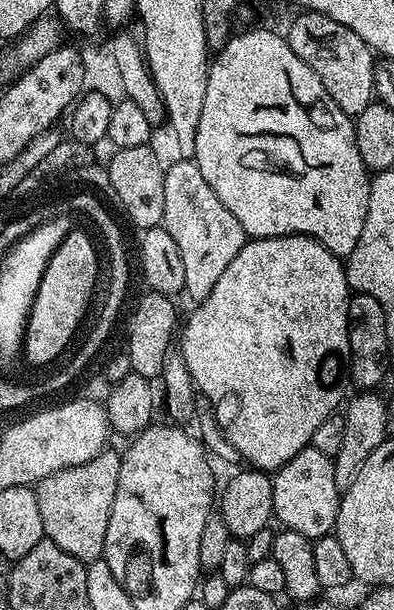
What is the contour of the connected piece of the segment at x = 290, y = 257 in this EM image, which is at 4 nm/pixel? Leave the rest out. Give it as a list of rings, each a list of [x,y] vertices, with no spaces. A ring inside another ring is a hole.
[[[270,236],[269,238],[251,238],[237,250],[237,258],[225,266],[221,278],[217,278],[217,286],[209,293],[209,298],[198,301],[191,312],[191,317],[181,324],[181,340],[183,336],[183,349],[181,355],[185,366],[191,375],[191,381],[195,383],[198,395],[209,398],[209,402],[215,411],[215,417],[219,428],[233,442],[237,449],[240,461],[248,460],[252,469],[268,474],[274,473],[276,468],[285,466],[293,454],[297,454],[302,448],[310,445],[313,433],[325,418],[336,415],[340,411],[345,400],[345,392],[323,392],[319,384],[315,384],[315,360],[323,356],[323,348],[343,348],[343,336],[349,327],[347,307],[351,296],[343,293],[343,282],[347,279],[347,269],[340,257],[334,256],[321,242],[317,242],[308,236]]]

